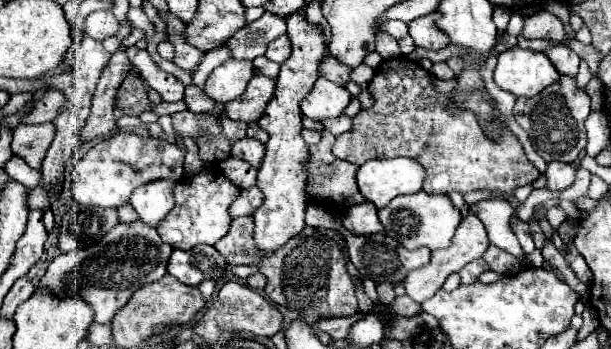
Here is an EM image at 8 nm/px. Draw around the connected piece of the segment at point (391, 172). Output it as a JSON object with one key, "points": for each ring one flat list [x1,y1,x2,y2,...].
{"points":[[410,158,370,160,356,172,356,182,362,196,378,210,398,194,414,194,422,190,426,172]]}

